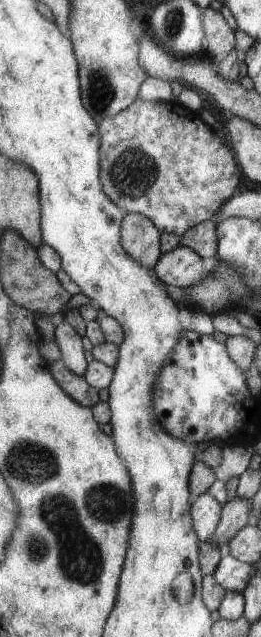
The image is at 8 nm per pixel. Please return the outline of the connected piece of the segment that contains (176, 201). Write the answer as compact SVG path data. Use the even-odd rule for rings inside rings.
M137 98L126 110L98 123L102 137L99 179L106 197L125 213L146 216L161 233L178 237L215 218L242 179L238 167L232 163L230 151L196 115L198 113L192 113L178 102L150 102Z

